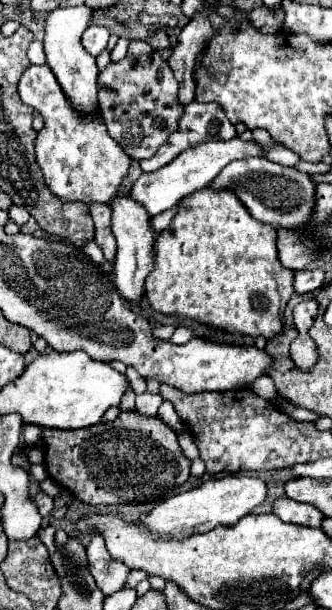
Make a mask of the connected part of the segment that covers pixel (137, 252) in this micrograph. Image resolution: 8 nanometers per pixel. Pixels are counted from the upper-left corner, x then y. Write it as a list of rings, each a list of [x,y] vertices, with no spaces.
[[[128,193],[116,195],[110,203],[112,209],[112,233],[116,237],[118,249],[114,259],[114,285],[118,293],[128,303],[140,303],[144,299],[144,281],[154,269],[154,243],[158,239],[158,233],[152,229],[152,217],[140,203],[136,203]]]

